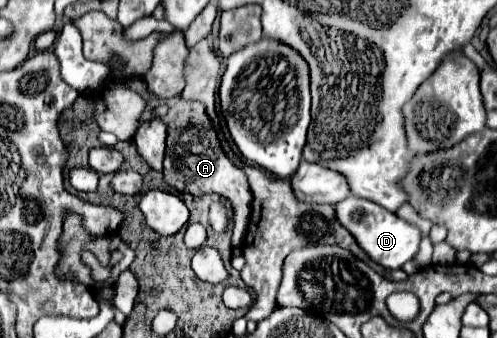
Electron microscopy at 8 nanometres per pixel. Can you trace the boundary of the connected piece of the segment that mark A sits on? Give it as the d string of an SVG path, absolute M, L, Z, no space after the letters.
M173 97L173 99L167 99L165 103L169 105L169 113L163 117L163 123L167 125L167 153L165 153L165 163L163 163L165 183L181 193L191 193L191 195L217 193L225 197L233 207L231 245L239 247L247 231L251 199L253 199L245 173L225 157L219 145L217 133L201 103L185 101L183 97Z

